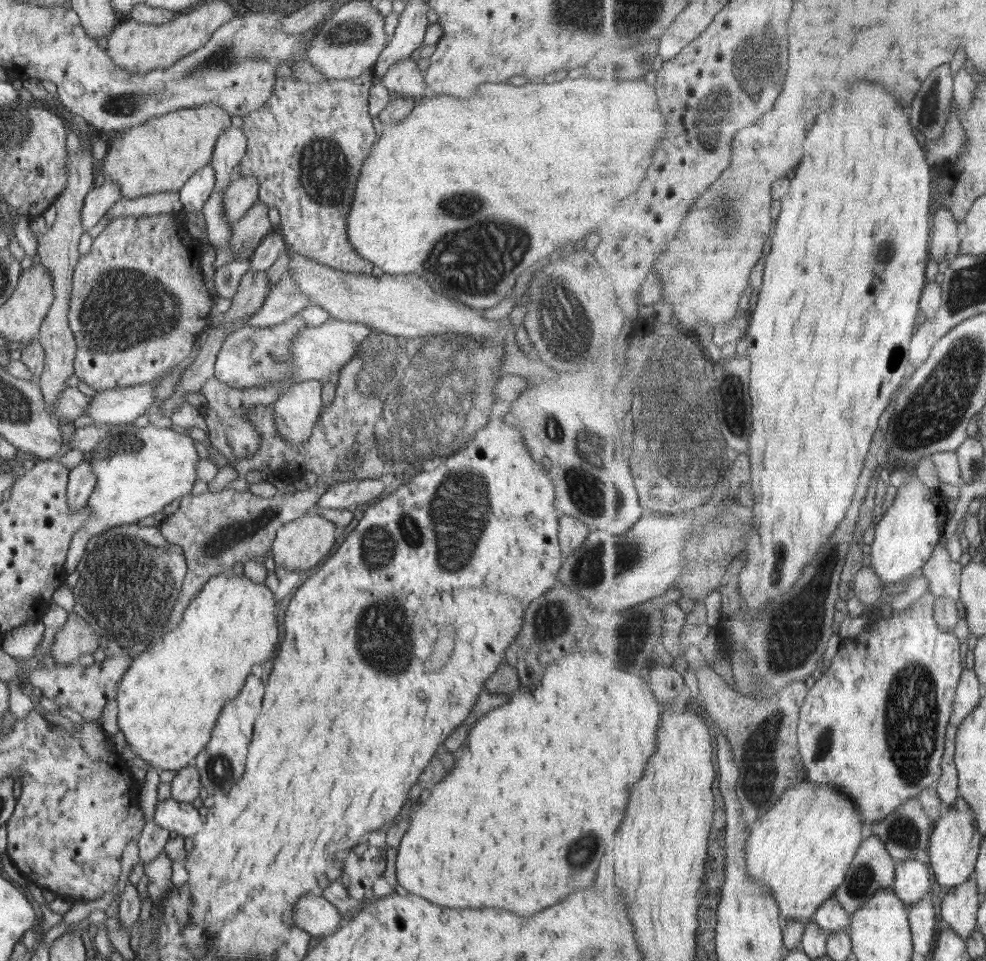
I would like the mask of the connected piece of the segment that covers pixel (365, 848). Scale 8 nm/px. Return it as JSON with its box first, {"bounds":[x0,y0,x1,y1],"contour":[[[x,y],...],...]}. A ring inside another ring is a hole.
{"bounds":[342,842,386,902],"contour":[[[368,842],[358,843],[344,856],[342,880],[348,896],[361,902],[366,891],[371,890],[374,880],[386,870],[385,848],[370,845]]]}

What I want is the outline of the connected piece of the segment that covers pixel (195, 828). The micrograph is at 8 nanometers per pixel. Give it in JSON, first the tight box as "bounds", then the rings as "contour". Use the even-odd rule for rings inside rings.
{"bounds":[154,800,203,838],"contour":[[[176,800],[157,802],[154,821],[166,830],[177,832],[178,837],[192,838],[201,831],[203,818],[191,803]]]}

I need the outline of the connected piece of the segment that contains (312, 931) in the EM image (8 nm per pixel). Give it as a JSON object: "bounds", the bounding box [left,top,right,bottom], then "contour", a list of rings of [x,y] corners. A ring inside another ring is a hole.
{"bounds":[294,894,342,937],"contour":[[[306,894],[294,903],[294,925],[311,936],[326,937],[342,925],[342,914],[324,897]]]}

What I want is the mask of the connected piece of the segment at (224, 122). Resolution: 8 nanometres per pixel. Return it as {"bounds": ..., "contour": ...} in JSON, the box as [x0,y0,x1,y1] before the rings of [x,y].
{"bounds":[96,103,231,199],"contour":[[[210,103],[151,117],[143,124],[122,131],[118,138],[108,141],[108,152],[104,156],[102,170],[96,174],[101,172],[107,182],[118,184],[122,198],[135,199],[149,194],[177,193],[194,172],[212,161],[212,153],[214,145],[218,141],[218,135],[222,133],[222,129],[231,126],[229,115],[222,108]]]}

